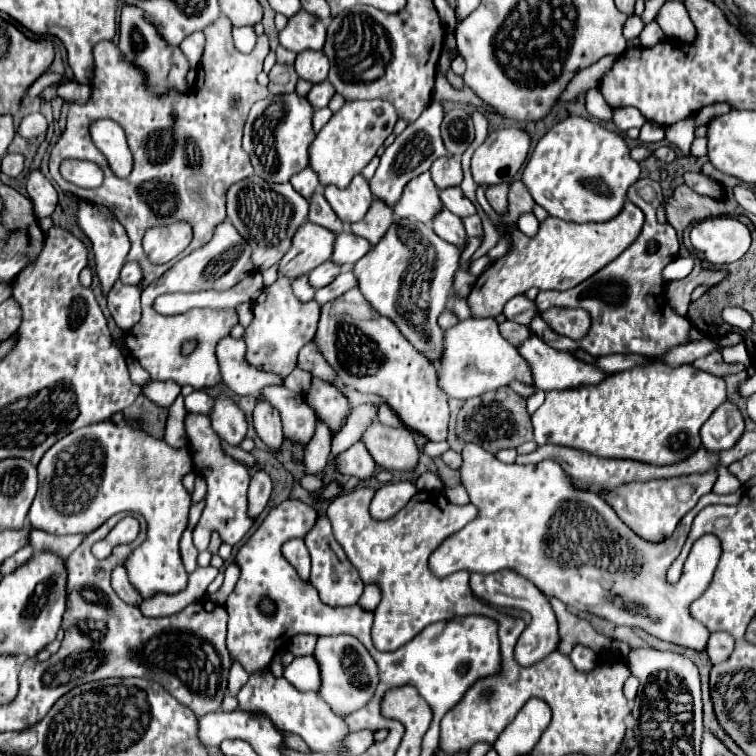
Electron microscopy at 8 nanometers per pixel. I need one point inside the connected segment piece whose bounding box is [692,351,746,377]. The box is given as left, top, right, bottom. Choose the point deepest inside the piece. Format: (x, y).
(713, 363)

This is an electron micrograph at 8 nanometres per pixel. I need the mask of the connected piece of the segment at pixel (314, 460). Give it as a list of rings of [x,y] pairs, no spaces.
[[[317,419],[317,431],[311,443],[305,447],[305,473],[319,473],[329,461],[331,455],[331,437],[329,437],[329,427],[325,421]]]

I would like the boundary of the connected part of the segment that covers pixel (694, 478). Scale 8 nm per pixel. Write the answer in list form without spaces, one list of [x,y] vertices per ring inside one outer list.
[[[705,471],[705,473],[691,473],[691,475],[681,475],[681,477],[671,477],[671,479],[651,479],[645,483],[623,483],[615,489],[601,489],[597,491],[619,515],[621,521],[627,523],[637,535],[657,541],[663,539],[665,535],[671,535],[677,523],[685,517],[687,511],[695,507],[701,495],[709,493],[717,481],[717,471]]]

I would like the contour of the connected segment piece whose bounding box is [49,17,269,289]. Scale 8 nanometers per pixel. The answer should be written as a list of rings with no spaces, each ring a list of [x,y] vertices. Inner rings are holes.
[[[219,17],[213,25],[209,25],[205,35],[207,43],[197,67],[197,83],[193,85],[189,95],[175,93],[165,95],[165,99],[153,99],[153,95],[145,91],[145,85],[139,83],[141,73],[135,67],[123,63],[121,55],[117,55],[115,43],[97,43],[93,47],[95,69],[89,101],[85,105],[71,103],[67,127],[51,149],[49,171],[57,185],[65,193],[73,193],[79,199],[91,201],[95,205],[105,205],[127,229],[127,235],[131,239],[127,261],[141,263],[141,289],[151,285],[173,265],[173,261],[155,265],[147,259],[141,247],[145,229],[153,225],[169,225],[181,219],[189,221],[193,227],[193,241],[181,253],[181,257],[185,257],[197,247],[205,245],[205,241],[211,239],[217,223],[225,221],[225,191],[229,189],[229,185],[253,175],[249,155],[241,147],[241,135],[251,105],[269,93],[267,87],[261,87],[257,83],[257,75],[263,69],[263,59],[269,53],[267,35],[261,35],[255,49],[247,55],[235,49],[231,37],[231,21],[227,17]],[[103,117],[117,121],[127,133],[127,143],[133,155],[133,171],[125,179],[117,177],[111,171],[105,155],[97,151],[97,147],[93,147],[89,139],[89,119]],[[63,159],[85,159],[97,163],[105,173],[103,185],[99,189],[79,189],[75,185],[69,185],[67,189],[67,181],[59,173],[59,165]]]

